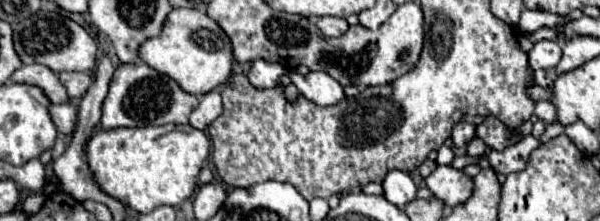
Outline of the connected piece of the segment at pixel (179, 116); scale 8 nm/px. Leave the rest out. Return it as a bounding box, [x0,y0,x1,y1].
[103,63,199,129]

